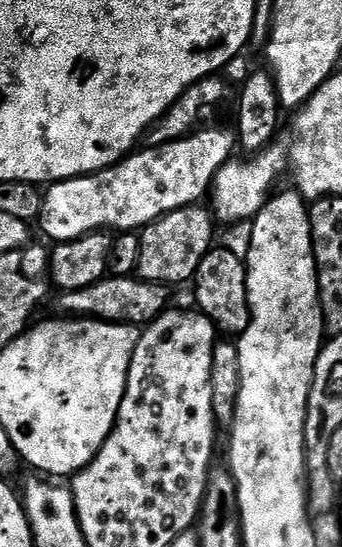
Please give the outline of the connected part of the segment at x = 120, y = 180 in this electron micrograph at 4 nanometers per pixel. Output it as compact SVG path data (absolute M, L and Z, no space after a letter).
M214 127L199 128L197 131L191 133L189 137L182 137L178 141L173 141L167 145L161 145L155 149L151 149L149 147L139 148L137 151L131 152L129 155L123 157L118 164L108 167L107 169L101 169L99 173L89 173L83 177L73 177L67 181L53 182L53 184L45 190L42 198L42 216L40 218L40 226L42 225L43 231L51 237L51 242L57 243L59 241L75 241L89 233L101 233L103 231L141 231L145 229L147 225L152 224L154 221L159 221L164 215L168 215L172 211L176 211L177 209L189 209L197 206L199 202L201 202L198 200L200 200L205 193L207 196L207 194L211 192L216 175L220 171L220 167L225 165L227 161L231 160L233 153L230 152L232 152L233 149L236 149L236 137L231 130L229 133L226 129L210 128Z

